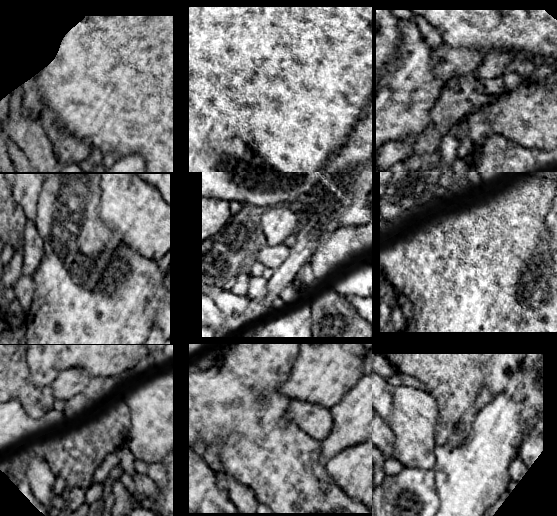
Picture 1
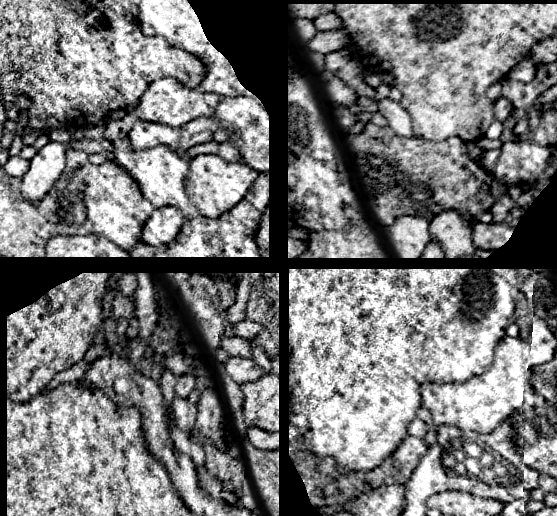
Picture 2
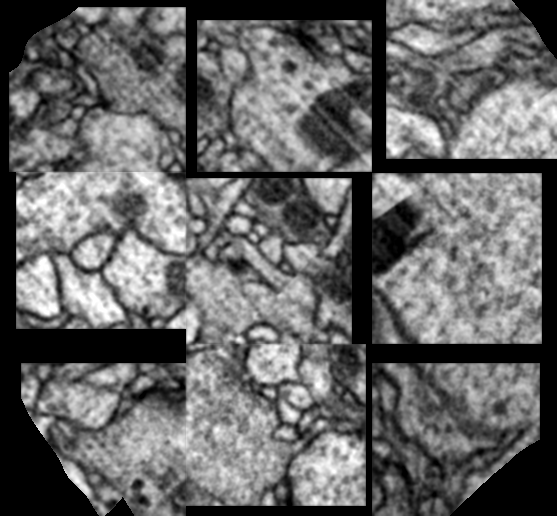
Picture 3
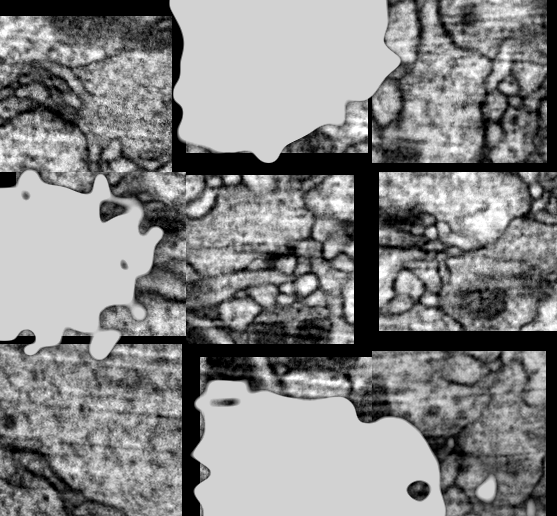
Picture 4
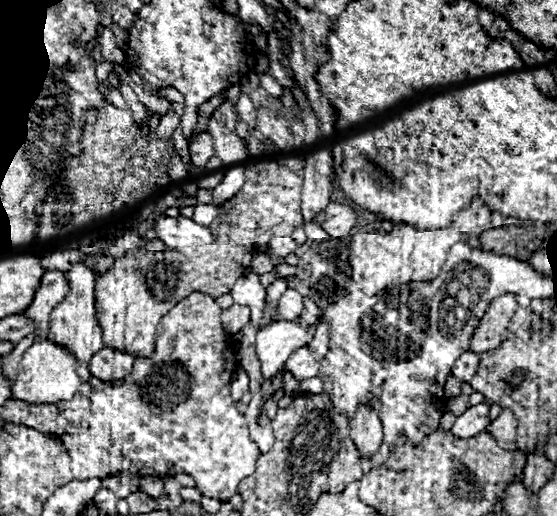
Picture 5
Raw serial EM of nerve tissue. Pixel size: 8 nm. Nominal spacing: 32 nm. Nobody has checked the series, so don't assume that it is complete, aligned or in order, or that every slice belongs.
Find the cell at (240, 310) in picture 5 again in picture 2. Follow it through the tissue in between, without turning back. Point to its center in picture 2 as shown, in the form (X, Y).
(325, 43)

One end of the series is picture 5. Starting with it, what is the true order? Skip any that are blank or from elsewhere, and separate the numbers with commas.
5, 2, 4, 3, 1

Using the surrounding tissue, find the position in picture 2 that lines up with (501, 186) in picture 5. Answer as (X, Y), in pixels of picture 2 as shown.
(393, 393)

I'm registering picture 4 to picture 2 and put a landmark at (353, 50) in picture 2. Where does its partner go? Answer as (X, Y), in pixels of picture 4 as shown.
(383, 219)

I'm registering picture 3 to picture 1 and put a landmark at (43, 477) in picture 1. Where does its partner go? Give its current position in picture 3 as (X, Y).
(93, 13)

